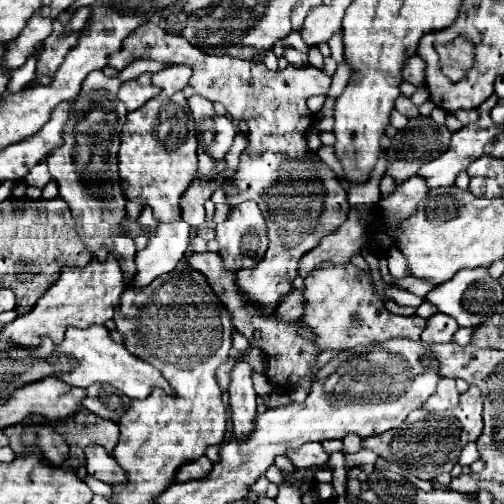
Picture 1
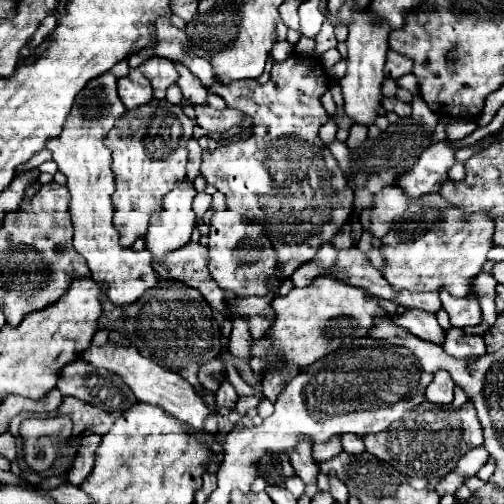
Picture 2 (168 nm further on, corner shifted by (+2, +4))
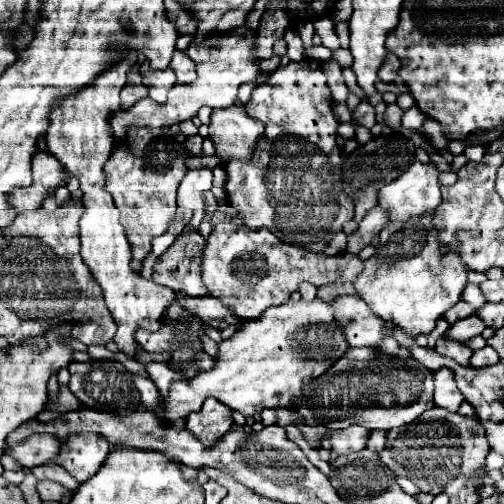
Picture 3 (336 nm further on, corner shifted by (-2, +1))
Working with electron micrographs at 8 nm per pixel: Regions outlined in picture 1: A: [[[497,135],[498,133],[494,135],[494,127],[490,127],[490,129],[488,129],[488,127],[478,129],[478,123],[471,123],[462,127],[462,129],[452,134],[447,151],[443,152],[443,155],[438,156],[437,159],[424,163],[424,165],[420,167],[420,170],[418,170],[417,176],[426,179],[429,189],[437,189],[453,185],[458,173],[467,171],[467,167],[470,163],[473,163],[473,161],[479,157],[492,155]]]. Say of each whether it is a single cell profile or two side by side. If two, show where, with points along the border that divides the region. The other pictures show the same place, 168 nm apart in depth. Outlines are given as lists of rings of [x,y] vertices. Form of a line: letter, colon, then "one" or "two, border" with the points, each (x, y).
A: one

